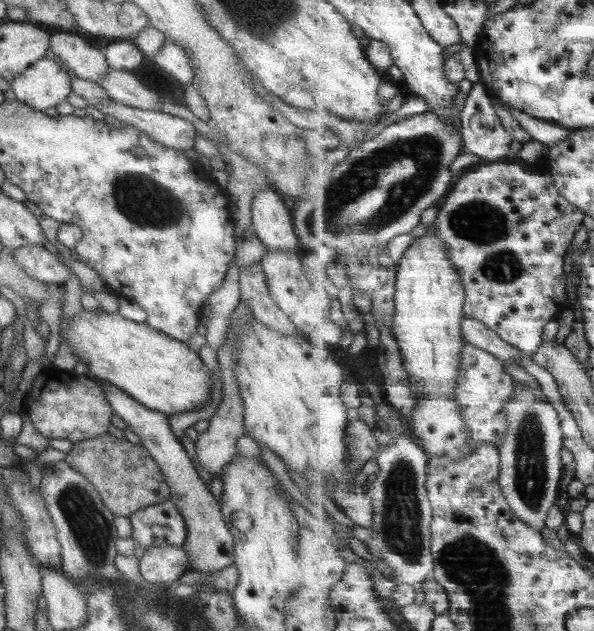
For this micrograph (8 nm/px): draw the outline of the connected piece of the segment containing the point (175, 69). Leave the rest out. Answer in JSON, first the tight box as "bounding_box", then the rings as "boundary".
{"bounding_box":[152,41,192,86],"boundary":[[[172,41],[163,43],[161,47],[153,54],[152,62],[160,68],[171,74],[177,82],[183,86],[188,86],[192,82],[192,70],[186,52]]]}

